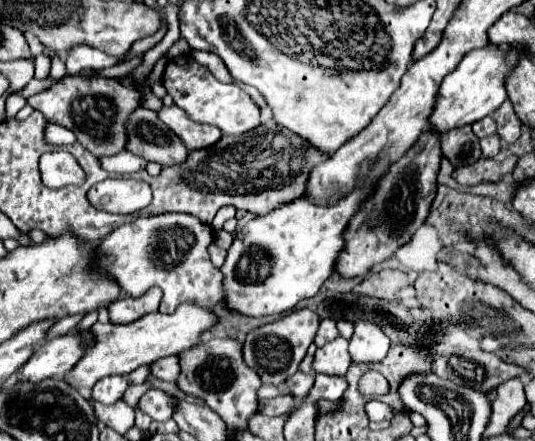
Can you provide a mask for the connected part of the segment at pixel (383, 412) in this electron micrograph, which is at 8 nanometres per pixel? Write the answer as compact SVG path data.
M376 399L366 405L366 413L368 413L370 421L386 421L386 419L390 419L390 407L386 403L382 403L382 401L376 401Z

